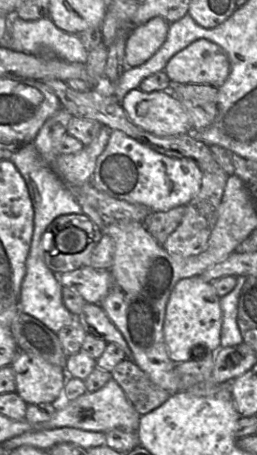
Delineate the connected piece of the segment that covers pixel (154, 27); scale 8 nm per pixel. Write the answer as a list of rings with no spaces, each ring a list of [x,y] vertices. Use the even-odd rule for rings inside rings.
[[[154,17],[130,32],[125,47],[129,68],[142,65],[157,52],[167,38],[169,25],[164,18]]]

